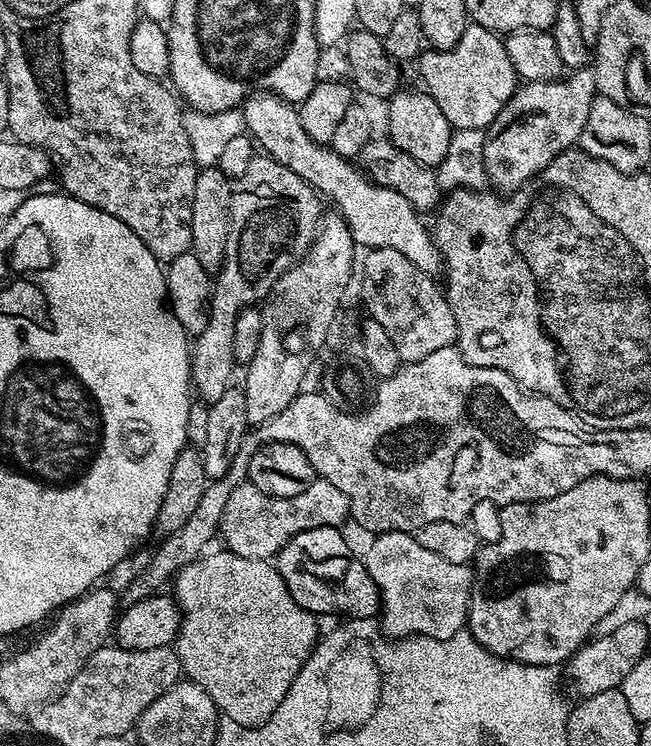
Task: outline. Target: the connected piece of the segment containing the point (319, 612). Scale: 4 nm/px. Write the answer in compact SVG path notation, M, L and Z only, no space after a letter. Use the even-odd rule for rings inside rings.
M318 526L314 530L302 530L302 534L294 534L294 538L290 538L290 542L286 542L286 546L282 546L282 550L276 553L276 568L282 574L282 580L286 582L294 602L298 602L317 618L341 616L344 620L356 620L359 616L375 617L378 612L376 583L370 578L363 559L352 553L347 538L340 531L339 527Z

